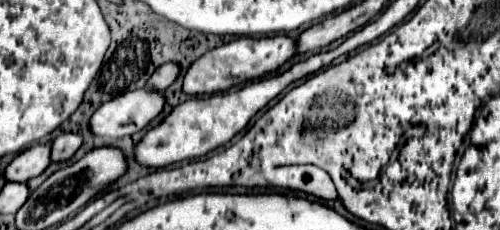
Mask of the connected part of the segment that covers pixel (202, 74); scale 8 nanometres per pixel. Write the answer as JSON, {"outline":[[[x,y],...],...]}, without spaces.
{"outline":[[[264,36],[264,38],[238,38],[234,42],[222,44],[202,58],[198,58],[184,76],[184,92],[190,96],[214,94],[228,90],[246,80],[262,78],[268,72],[278,70],[286,60],[296,56],[296,38],[290,36]]]}

